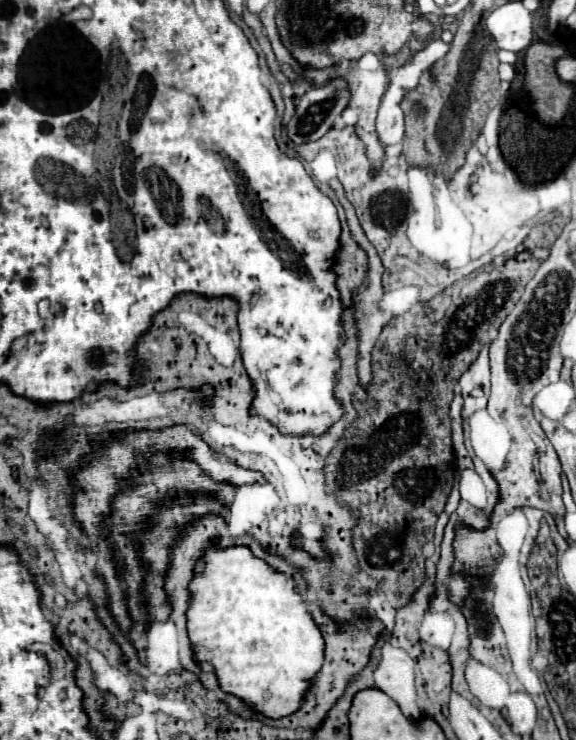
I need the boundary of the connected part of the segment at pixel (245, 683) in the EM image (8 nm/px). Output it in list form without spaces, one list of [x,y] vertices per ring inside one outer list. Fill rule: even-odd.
[[[229,547],[225,551],[207,551],[205,559],[195,567],[195,579],[191,581],[189,591],[191,603],[187,611],[187,627],[195,659],[213,665],[223,691],[241,697],[271,719],[297,711],[309,681],[321,669],[323,639],[301,603],[295,585],[281,573],[271,571],[261,559],[253,557],[247,547]]]

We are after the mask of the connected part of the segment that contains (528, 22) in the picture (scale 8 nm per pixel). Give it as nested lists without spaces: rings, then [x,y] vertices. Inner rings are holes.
[[[509,1],[485,17],[485,27],[497,41],[499,49],[523,51],[533,37],[533,15],[521,1]]]

